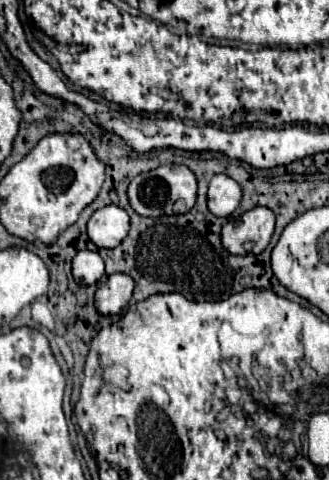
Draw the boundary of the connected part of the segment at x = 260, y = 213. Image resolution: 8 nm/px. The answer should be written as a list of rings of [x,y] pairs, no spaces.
[[[257,206],[235,220],[229,220],[221,230],[221,242],[227,246],[227,252],[243,254],[261,254],[273,234],[275,214],[269,208]]]

